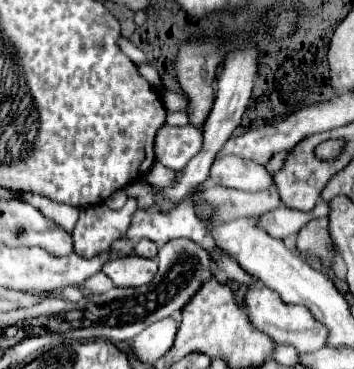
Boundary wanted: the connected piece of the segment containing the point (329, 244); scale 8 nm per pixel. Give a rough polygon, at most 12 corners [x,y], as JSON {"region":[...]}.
{"region":[[315,217],[299,231],[297,251],[331,265],[337,247],[323,227],[329,217]]}

